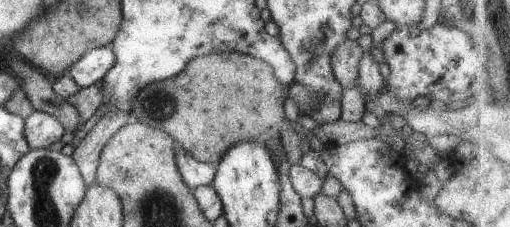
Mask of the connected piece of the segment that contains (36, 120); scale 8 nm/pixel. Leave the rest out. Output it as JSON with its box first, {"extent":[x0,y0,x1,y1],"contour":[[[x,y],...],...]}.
{"extent":[24,112,66,149],"contour":[[[37,112],[24,119],[24,135],[30,149],[50,148],[66,133],[64,126],[51,115]]]}

